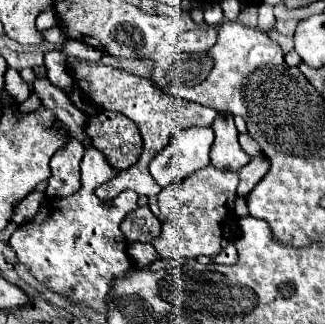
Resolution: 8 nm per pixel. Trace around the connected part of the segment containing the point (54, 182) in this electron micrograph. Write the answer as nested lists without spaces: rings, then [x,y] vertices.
[[[54,121],[52,129],[62,135],[64,147],[50,159],[52,173],[48,177],[46,195],[50,199],[58,199],[76,193],[80,187],[80,161],[84,157],[84,145],[70,135],[62,121]]]

